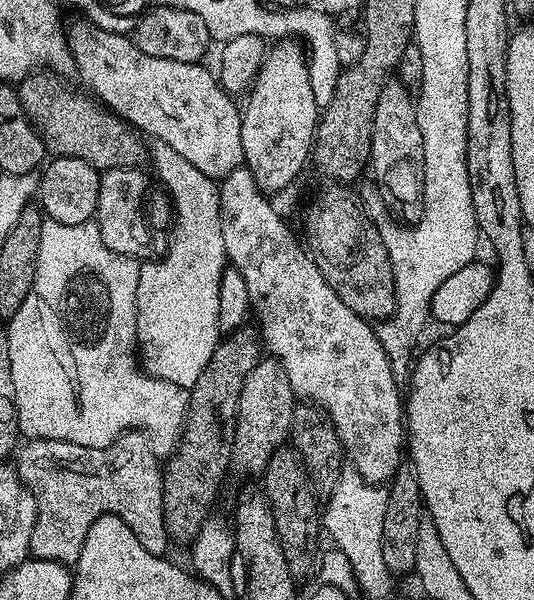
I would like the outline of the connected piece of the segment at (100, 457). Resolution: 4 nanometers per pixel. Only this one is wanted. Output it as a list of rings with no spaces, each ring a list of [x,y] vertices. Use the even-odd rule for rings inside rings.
[[[131,430],[127,432],[127,434],[123,434],[115,443],[108,445],[107,448],[86,448],[82,445],[70,447],[63,446],[60,443],[50,443],[48,439],[32,439],[24,442],[22,446],[18,448],[17,459],[18,455],[19,460],[17,460],[17,466],[19,472],[23,474],[24,479],[27,479],[26,483],[31,483],[31,486],[35,488],[36,496],[40,498],[39,521],[33,525],[33,535],[31,537],[30,554],[34,556],[34,558],[53,561],[54,563],[61,563],[64,565],[74,565],[81,556],[81,549],[83,548],[83,542],[87,536],[89,525],[97,516],[104,513],[121,516],[126,525],[129,525],[130,529],[133,529],[137,541],[141,541],[141,545],[149,553],[161,556],[166,556],[168,554],[167,543],[169,544],[169,536],[167,533],[167,526],[165,525],[165,513],[163,512],[163,467],[161,466],[160,456],[153,453],[151,442],[147,440],[142,430]]]

